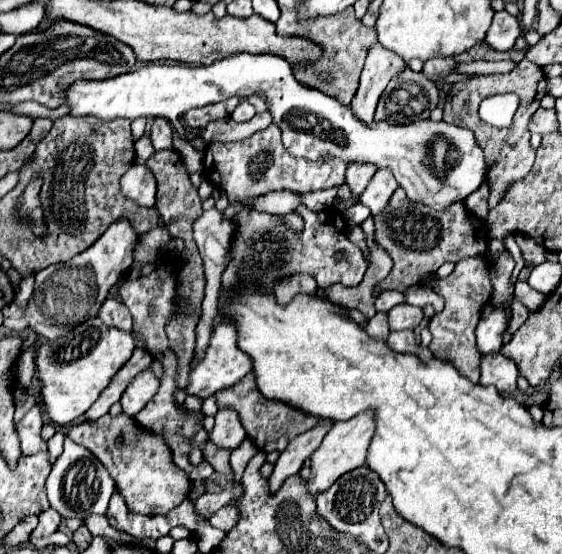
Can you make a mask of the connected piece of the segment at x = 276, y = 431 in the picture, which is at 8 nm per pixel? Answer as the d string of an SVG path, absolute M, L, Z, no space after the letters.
M254 373L246 375L240 383L232 385L232 387L226 387L222 391L216 393L216 401L218 401L218 407L232 407L240 413L240 419L242 419L242 425L248 433L248 437L256 443L256 447L264 453L270 453L270 451L284 451L286 445L300 433L312 429L318 419L312 417L312 415L302 415L302 411L294 411L294 407L286 407L286 403L274 403L274 399L266 399L256 383L254 383Z

